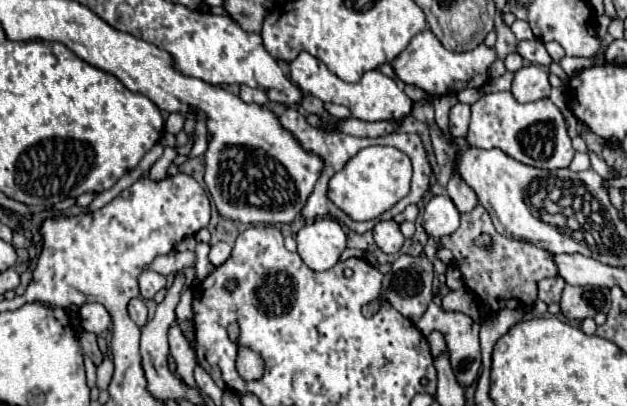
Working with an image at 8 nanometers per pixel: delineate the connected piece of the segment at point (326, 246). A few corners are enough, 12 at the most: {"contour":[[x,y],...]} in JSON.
{"contour":[[334,218],[306,224],[298,254],[316,272],[330,270],[346,248]]}

